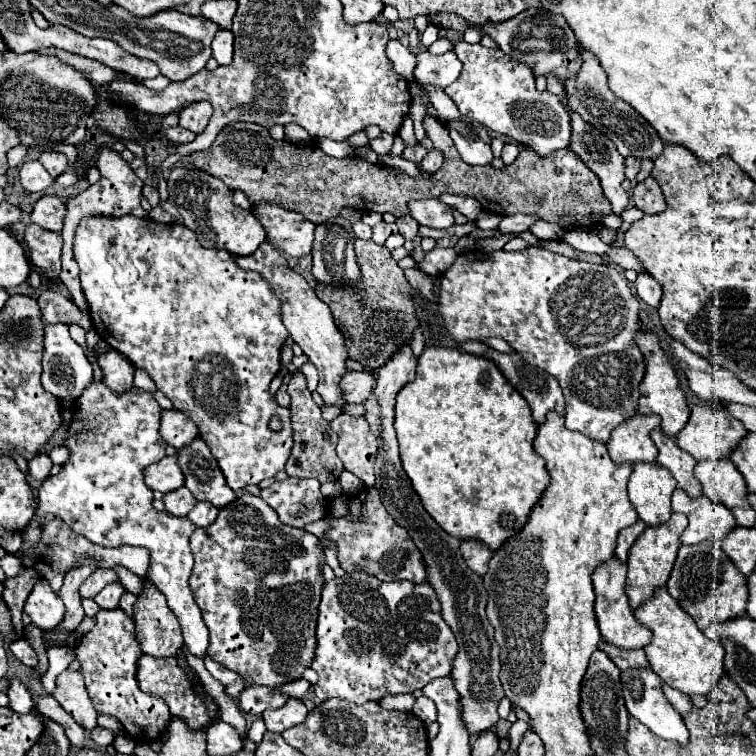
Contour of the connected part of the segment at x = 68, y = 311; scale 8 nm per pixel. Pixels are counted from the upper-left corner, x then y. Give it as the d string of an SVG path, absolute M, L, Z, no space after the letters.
M44 290L38 296L38 304L40 304L40 310L42 310L44 326L62 322L62 324L78 324L84 330L92 328L92 320L84 318L84 314L78 310L78 306L74 302L56 294L54 290Z

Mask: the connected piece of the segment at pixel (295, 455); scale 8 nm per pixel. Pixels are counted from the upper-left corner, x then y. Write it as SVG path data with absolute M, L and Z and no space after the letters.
M300 370L292 372L292 376L290 376L288 394L292 398L290 412L292 412L292 424L294 424L294 448L286 462L286 474L296 476L296 478L316 478L316 480L320 480L320 484L336 482L340 472L344 470L342 462L334 450L338 436L330 428L330 424L322 418L320 408L312 400L312 394L306 388L306 378Z

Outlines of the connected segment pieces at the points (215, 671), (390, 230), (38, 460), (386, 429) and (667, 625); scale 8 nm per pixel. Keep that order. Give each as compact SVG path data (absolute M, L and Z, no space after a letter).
M204 656L204 666L206 666L206 670L208 670L216 680L220 680L224 686L230 684L230 682L234 682L234 680L240 680L240 676L236 676L234 672L228 672L228 668L224 668L222 664L214 662L214 660L208 658L208 656Z
M380 222L380 224L376 224L376 226L372 228L372 240L374 240L374 242L384 242L390 234L396 234L396 232L398 232L396 224Z
M40 454L28 460L28 472L36 480L46 480L50 476L50 468L52 468L52 460L48 458L48 454Z
M410 346L400 348L400 354L392 358L384 368L378 372L378 384L374 388L376 400L380 404L380 422L382 422L382 446L376 452L376 490L380 494L382 506L388 510L388 514L396 520L398 526L406 528L410 538L414 540L416 548L422 552L422 560L426 566L426 576L430 586L436 590L436 596L442 606L442 618L446 624L452 628L456 642L460 646L458 654L452 660L452 672L450 678L454 682L454 688L458 692L458 702L460 702L460 716L464 722L464 728L468 730L470 736L484 732L492 728L498 722L498 702L504 698L502 684L498 680L500 672L500 662L498 662L498 644L494 640L494 630L486 618L486 588L482 584L482 578L472 572L460 554L460 540L448 536L434 520L432 516L424 510L418 494L414 492L400 456L398 456L398 442L396 442L396 432L394 432L394 404L396 404L396 394L412 380L416 370L416 358L412 356Z
M656 588L654 596L640 604L634 610L634 616L652 630L652 640L644 648L650 668L664 680L664 684L682 690L684 694L702 694L706 696L720 674L724 672L724 648L720 642L710 640L704 632L698 630L690 614L686 614L678 602L668 594L668 590Z

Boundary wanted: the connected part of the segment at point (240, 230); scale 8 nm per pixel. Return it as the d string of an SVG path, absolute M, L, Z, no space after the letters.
M176 166L168 176L168 200L178 208L186 228L196 232L198 242L204 248L228 250L236 256L250 256L256 252L260 242L266 240L262 224L250 210L242 210L232 202L232 190L220 180L212 178L198 168Z

